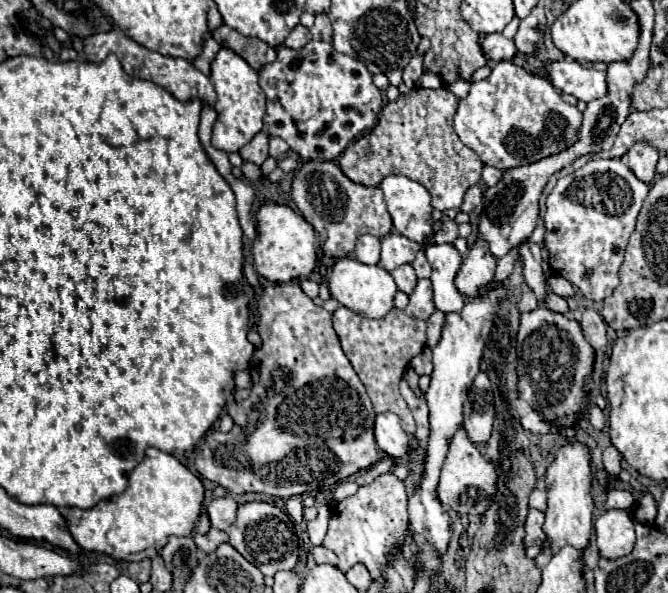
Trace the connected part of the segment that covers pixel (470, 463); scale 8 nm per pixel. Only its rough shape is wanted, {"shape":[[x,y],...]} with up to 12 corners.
{"shape":[[460,426],[448,442],[436,498],[482,514],[496,470]]}

